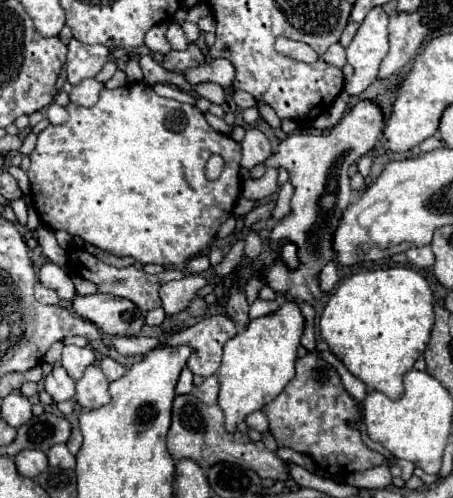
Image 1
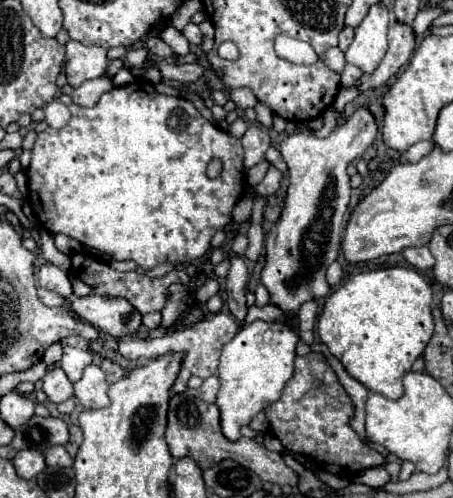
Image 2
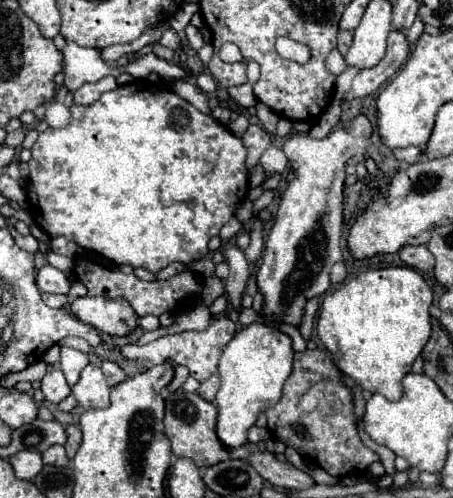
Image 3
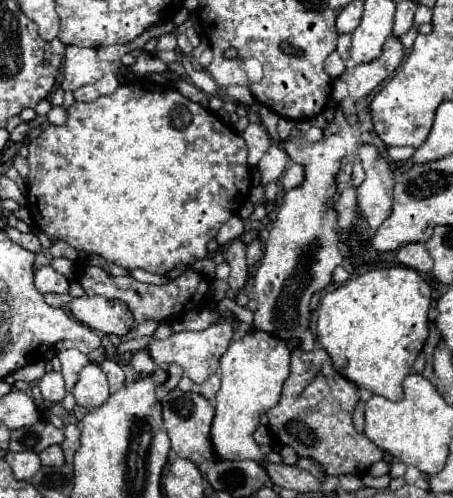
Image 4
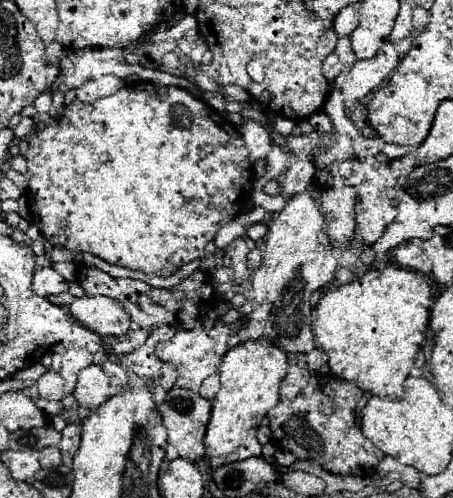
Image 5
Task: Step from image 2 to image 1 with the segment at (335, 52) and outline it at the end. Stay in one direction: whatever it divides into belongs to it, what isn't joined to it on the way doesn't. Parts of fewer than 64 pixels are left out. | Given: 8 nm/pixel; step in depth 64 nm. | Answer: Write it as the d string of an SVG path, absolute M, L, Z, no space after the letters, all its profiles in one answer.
M340 42L332 44L332 46L326 50L326 54L324 54L324 60L326 60L328 64L332 64L332 66L338 66L338 68L342 68L342 66L346 64L346 50L344 50L344 46L342 46Z

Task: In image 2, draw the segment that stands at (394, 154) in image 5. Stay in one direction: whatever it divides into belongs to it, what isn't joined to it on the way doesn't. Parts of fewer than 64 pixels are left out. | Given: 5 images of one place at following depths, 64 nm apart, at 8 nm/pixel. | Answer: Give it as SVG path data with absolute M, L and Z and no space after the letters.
M432 140L418 142L418 144L414 144L414 146L404 154L404 160L406 160L406 162L416 162L416 160L420 160L422 156L426 156L428 152L432 152L434 146L436 146L436 144L434 144Z

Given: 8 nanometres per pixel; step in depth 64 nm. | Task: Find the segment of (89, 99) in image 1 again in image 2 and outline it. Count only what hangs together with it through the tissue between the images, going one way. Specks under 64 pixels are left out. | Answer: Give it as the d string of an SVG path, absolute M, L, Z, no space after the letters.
M94 78L94 80L86 80L82 82L78 88L74 88L72 92L72 102L80 104L80 106L94 106L100 96L104 92L108 92L112 88L112 80L110 78Z

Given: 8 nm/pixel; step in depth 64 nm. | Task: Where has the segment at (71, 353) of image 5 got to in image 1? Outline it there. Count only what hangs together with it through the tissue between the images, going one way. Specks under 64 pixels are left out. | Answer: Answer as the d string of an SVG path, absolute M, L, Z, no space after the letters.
M64 346L64 352L62 352L62 366L66 368L66 372L78 380L86 366L94 364L94 350L90 346L84 346L84 348L78 348L78 346Z

